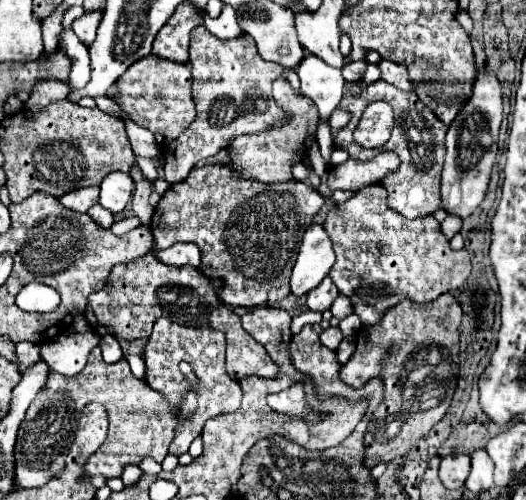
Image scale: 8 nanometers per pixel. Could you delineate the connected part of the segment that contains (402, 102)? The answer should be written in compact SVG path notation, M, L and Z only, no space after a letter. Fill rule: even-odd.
M378 79L374 83L364 85L362 81L346 81L344 85L344 97L338 105L338 109L344 109L350 113L350 121L348 125L344 125L342 129L338 129L338 133L334 135L334 147L336 149L344 149L348 151L348 155L352 159L372 159L374 155L378 155L380 151L396 151L402 159L398 171L386 175L386 179L382 179L380 183L388 189L388 203L392 209L396 209L398 213L402 213L408 219L416 219L416 217L428 217L434 211L442 209L442 197L440 197L440 171L442 171L442 163L444 163L444 137L448 127L422 103L418 103L418 97L414 95L414 91L398 91L394 85ZM352 87L360 87L360 93L352 93ZM372 101L386 101L392 105L394 109L394 135L390 137L390 141L386 141L386 145L382 147L374 147L374 149L366 149L360 147L354 139L352 139L352 131L356 127L356 123L362 117L362 111L366 109L368 103Z

